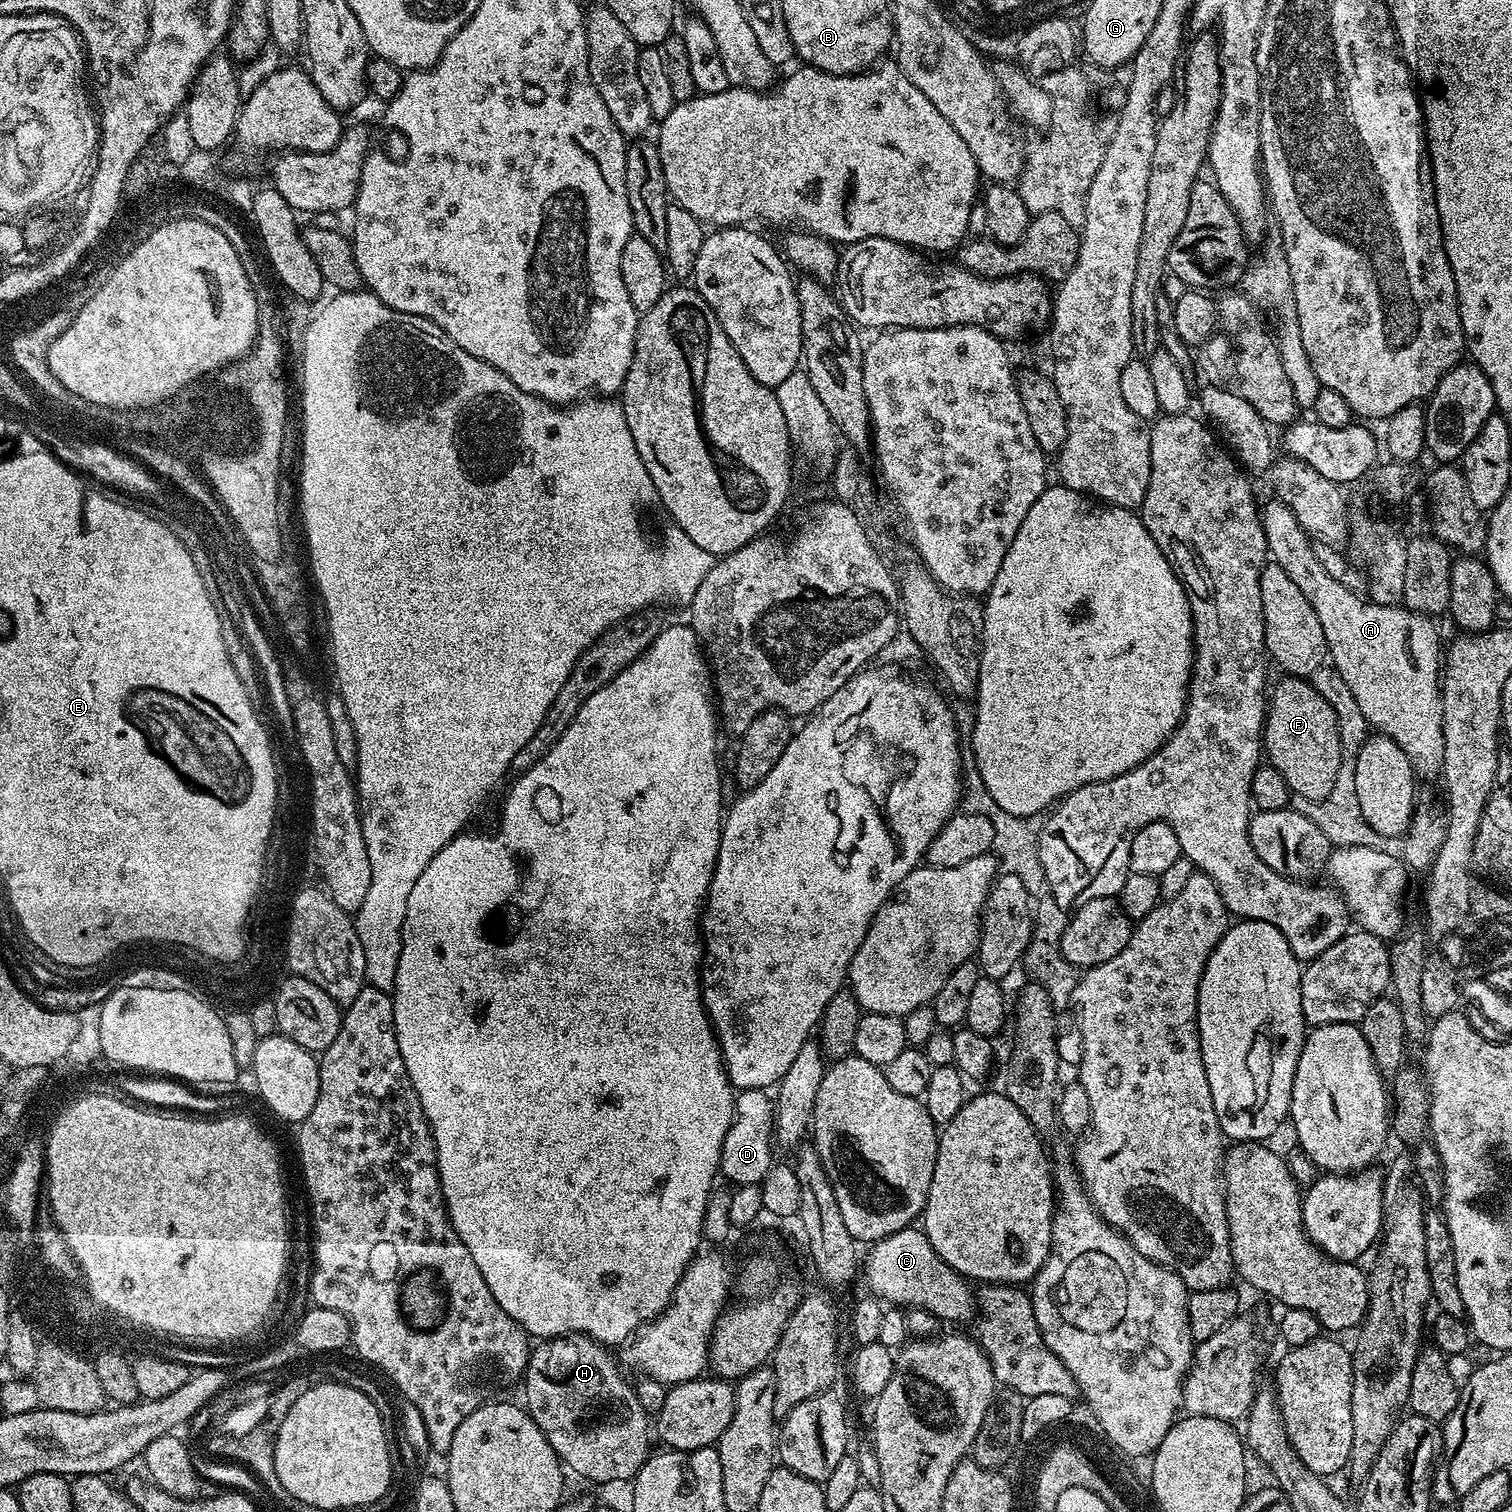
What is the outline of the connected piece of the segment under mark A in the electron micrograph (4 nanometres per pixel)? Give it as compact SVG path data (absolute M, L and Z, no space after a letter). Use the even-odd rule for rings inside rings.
M1272 498L1265 508L1263 505L1260 521L1266 534L1271 563L1282 566L1282 570L1286 570L1286 574L1290 574L1291 580L1298 585L1298 590L1306 594L1310 606L1314 606L1318 622L1322 622L1322 634L1326 634L1330 664L1350 688L1354 701L1368 724L1379 735L1389 736L1394 742L1398 742L1398 746L1402 746L1417 777L1439 777L1444 767L1442 644L1440 648L1440 640L1432 629L1433 621L1427 615L1413 612L1400 604L1369 602L1363 595L1356 595L1342 586L1341 582L1330 578L1315 558L1308 533L1300 527L1294 510L1290 510L1290 506L1286 506L1283 500Z

